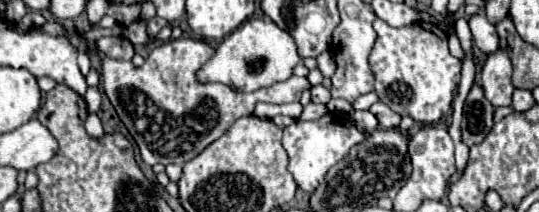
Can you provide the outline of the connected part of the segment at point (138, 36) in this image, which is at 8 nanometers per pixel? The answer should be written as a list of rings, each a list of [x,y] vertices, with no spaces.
[[[136,20],[136,22],[132,22],[132,24],[126,26],[122,32],[124,32],[122,36],[128,38],[134,46],[142,46],[142,44],[146,44],[146,42],[152,40],[150,34],[148,34],[148,30],[146,30],[146,22],[144,22],[144,20]]]

